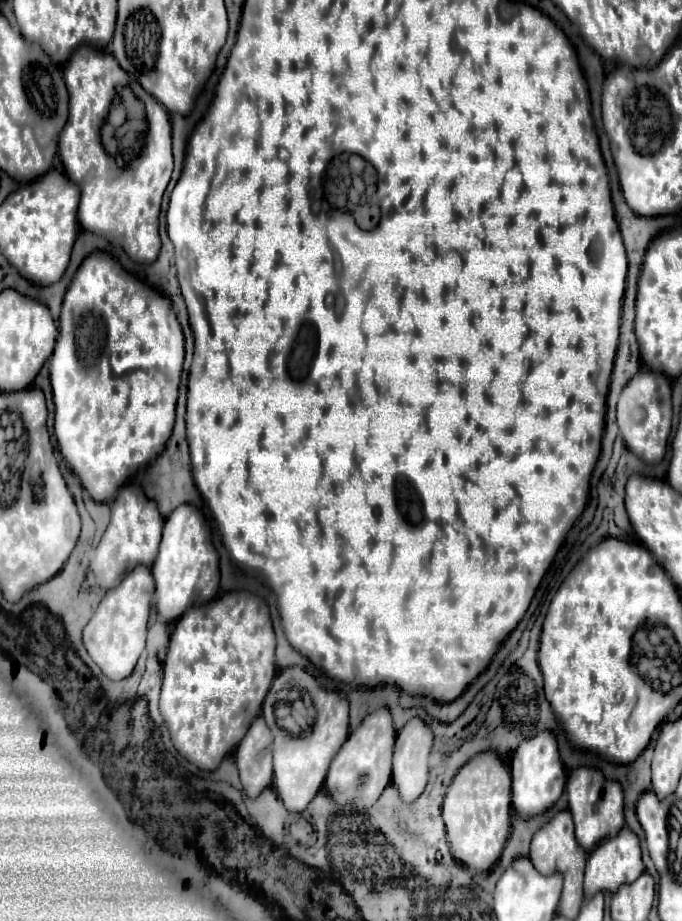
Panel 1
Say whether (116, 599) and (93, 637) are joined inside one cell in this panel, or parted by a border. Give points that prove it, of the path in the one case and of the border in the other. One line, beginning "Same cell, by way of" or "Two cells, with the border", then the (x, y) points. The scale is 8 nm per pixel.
Same cell, by way of (108, 620)

